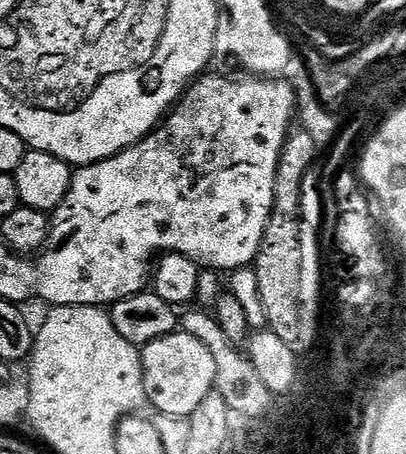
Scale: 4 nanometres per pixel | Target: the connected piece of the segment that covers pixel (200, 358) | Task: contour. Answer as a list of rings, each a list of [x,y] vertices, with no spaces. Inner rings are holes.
[[[181,331],[154,339],[142,349],[144,368],[144,396],[157,414],[189,418],[215,383],[214,358],[192,335]]]

